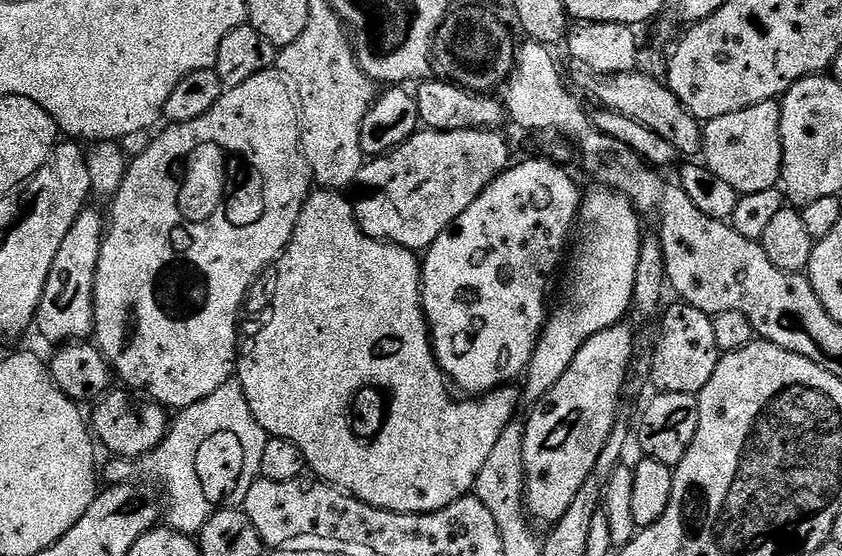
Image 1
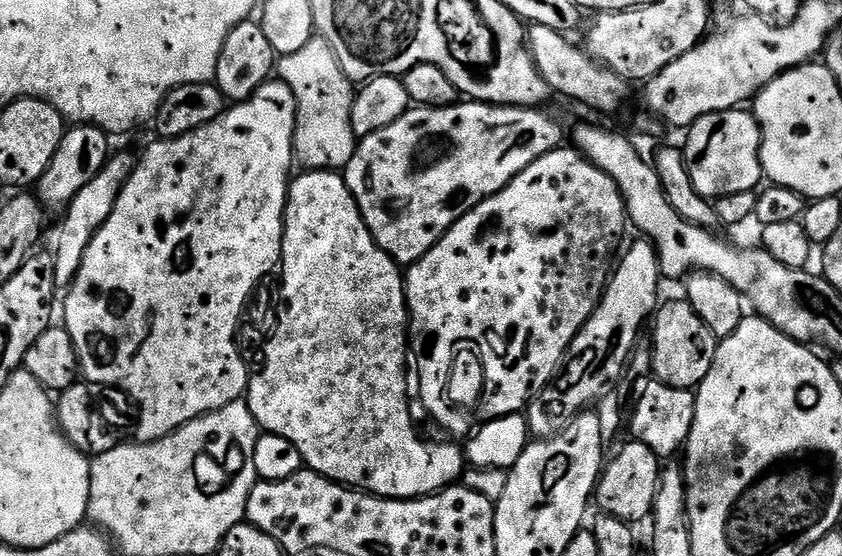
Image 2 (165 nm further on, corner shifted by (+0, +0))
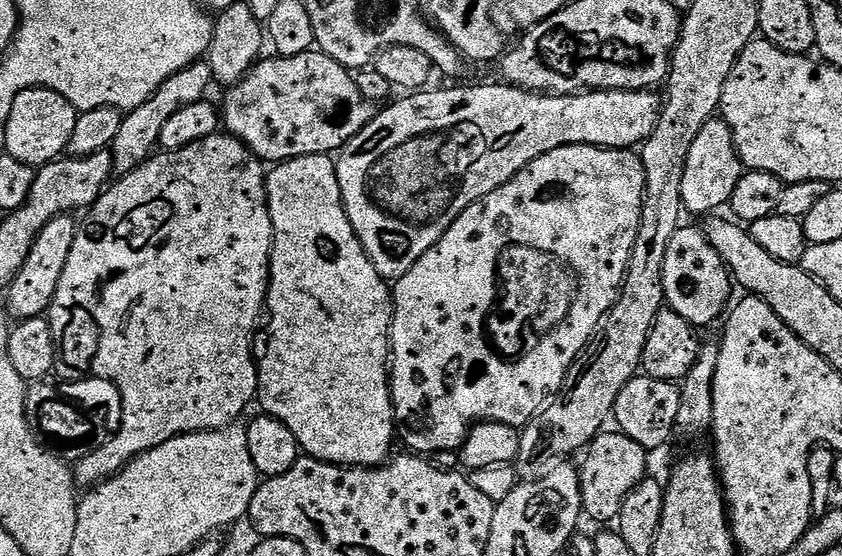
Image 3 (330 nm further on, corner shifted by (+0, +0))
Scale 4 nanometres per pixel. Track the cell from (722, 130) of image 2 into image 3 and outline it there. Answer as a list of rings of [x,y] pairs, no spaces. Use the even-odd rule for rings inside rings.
[[[722,118],[708,120],[698,133],[698,138],[694,138],[694,146],[690,146],[690,158],[686,158],[686,170],[682,174],[682,202],[685,209],[689,213],[712,214],[720,207],[724,208],[745,172],[730,126]]]

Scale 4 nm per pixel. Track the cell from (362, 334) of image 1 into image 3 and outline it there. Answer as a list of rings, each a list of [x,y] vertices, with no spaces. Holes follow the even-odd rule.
[[[331,155],[299,156],[275,165],[267,173],[268,209],[272,219],[272,267],[268,284],[272,287],[272,312],[276,312],[276,336],[272,336],[272,352],[258,369],[258,404],[267,415],[282,422],[294,434],[305,456],[313,456],[327,464],[349,468],[375,468],[393,455],[392,439],[398,436],[396,411],[392,409],[392,385],[390,383],[390,341],[392,338],[392,288],[389,281],[378,274],[374,262],[366,254],[354,226],[344,209],[342,190],[338,186],[336,160]]]

